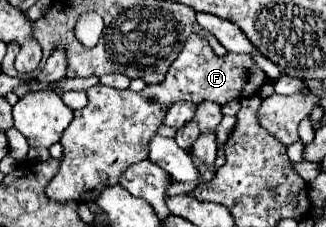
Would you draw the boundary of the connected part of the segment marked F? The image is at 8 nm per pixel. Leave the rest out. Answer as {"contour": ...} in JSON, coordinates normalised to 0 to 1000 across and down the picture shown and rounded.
{"contour":[[[595,150],[571,176],[552,247],[528,273],[509,344],[491,370],[448,379],[436,405],[399,388],[356,396],[294,370],[264,396],[270,458],[252,485],[227,485],[221,546],[190,590],[196,687],[178,767],[141,819],[141,872],[160,890],[282,890],[331,819],[362,811],[368,767],[423,705],[442,705],[460,661],[460,617],[503,546],[503,511],[534,449],[669,449],[675,467],[712,441],[748,441],[779,423],[822,352],[798,308],[773,238],[663,247],[644,194]]]}

